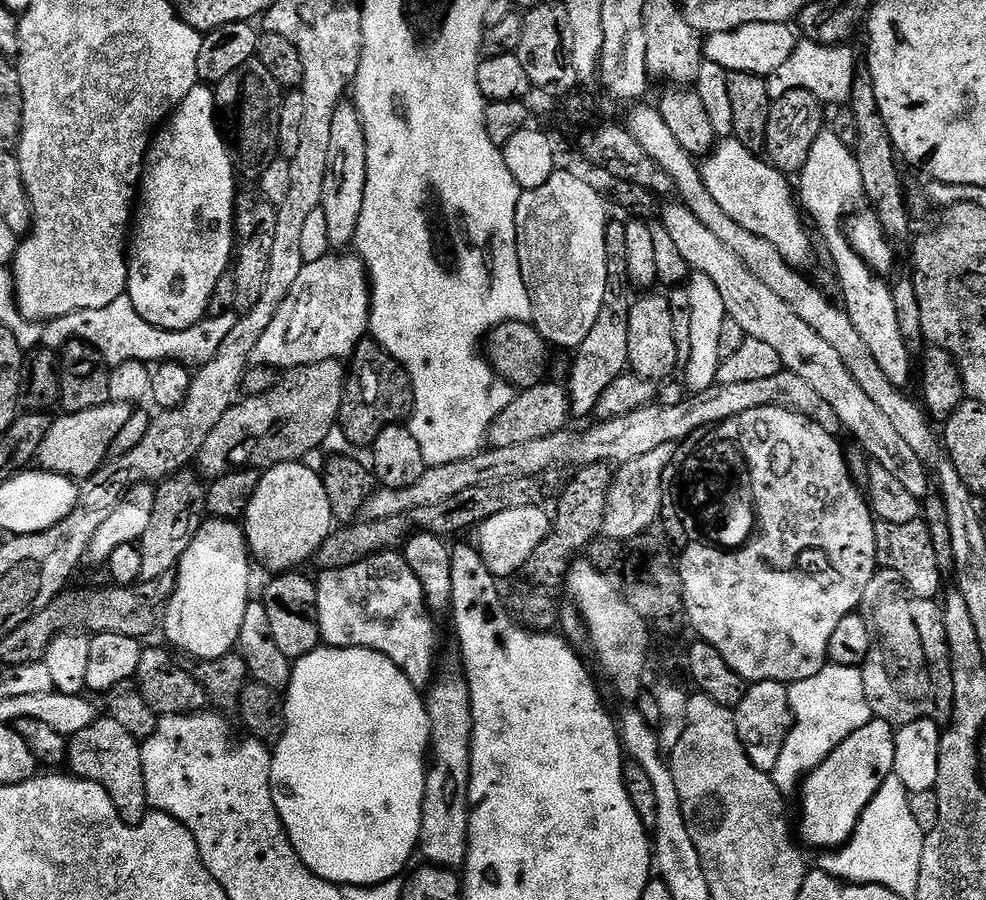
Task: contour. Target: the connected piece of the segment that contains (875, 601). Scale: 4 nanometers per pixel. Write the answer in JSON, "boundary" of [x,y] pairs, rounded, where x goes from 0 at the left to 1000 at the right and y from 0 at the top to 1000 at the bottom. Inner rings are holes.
{"boundary":[[[892,631],[876,652],[870,679],[880,692],[880,699],[884,701],[882,727],[878,731],[874,746],[878,780],[882,784],[885,797],[898,800],[906,807],[932,800],[950,802],[965,800],[968,784],[968,749],[963,722],[959,713],[956,674],[949,667],[931,664],[931,660],[927,660],[927,656],[923,656],[923,651],[915,647],[914,640],[907,638],[907,633]]]}

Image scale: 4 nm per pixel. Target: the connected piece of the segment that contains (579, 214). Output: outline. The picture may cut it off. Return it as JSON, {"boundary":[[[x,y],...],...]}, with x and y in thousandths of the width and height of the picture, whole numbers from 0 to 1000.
{"boundary":[[[565,189],[551,207],[527,214],[523,230],[525,291],[540,337],[539,359],[561,388],[587,387],[590,380],[594,380],[594,371],[598,371],[602,358],[606,358],[617,321],[615,256],[618,248],[617,231],[612,220],[590,197],[580,191]]]}

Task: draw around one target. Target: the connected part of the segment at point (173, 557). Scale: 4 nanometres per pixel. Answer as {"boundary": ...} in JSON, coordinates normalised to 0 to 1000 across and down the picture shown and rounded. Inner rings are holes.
{"boundary":[[[195,522],[180,524],[177,529],[165,534],[158,542],[156,571],[152,571],[152,581],[148,583],[148,593],[144,593],[144,598],[140,601],[144,616],[142,644],[164,642],[164,638],[174,636],[183,626],[185,616],[189,616],[189,607],[193,607],[197,593],[209,577],[210,548],[208,534]]]}

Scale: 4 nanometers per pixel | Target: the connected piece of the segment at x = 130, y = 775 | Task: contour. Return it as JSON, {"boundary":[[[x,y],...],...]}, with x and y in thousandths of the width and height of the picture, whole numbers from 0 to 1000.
{"boundary":[[[99,798],[87,811],[79,811],[69,824],[67,853],[72,861],[95,869],[112,882],[120,904],[129,916],[140,916],[151,901],[144,860],[144,827],[113,798]]]}

